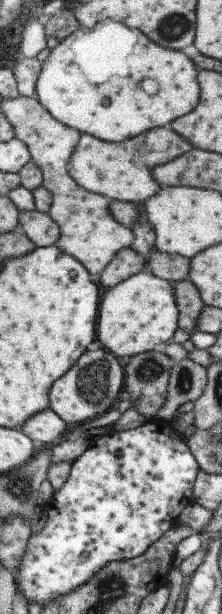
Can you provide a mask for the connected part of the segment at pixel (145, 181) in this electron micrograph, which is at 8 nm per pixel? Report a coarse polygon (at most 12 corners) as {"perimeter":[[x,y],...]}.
{"perimeter":[[169,128],[109,143],[80,134],[68,176],[84,191],[141,204],[151,170],[185,154]]}

